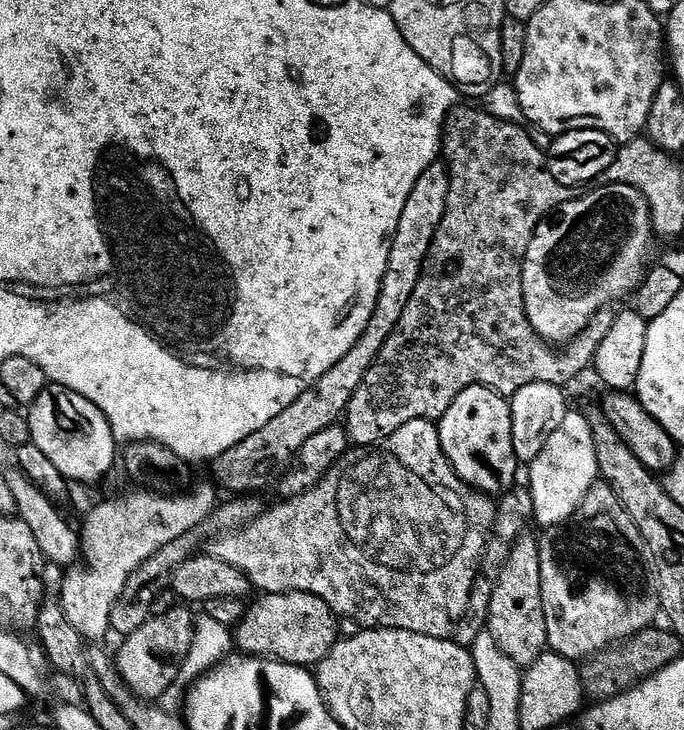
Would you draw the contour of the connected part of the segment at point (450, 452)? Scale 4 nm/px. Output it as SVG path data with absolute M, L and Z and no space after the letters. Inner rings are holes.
M480 384L470 386L467 392L454 398L438 427L442 450L461 482L489 498L499 498L517 487L512 405L499 392Z

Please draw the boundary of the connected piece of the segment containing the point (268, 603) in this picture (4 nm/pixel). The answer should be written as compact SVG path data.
M270 592L259 597L261 600L245 614L240 620L240 625L234 628L234 644L237 649L241 648L243 655L248 658L267 658L279 660L281 664L299 664L301 666L316 666L320 661L328 657L328 651L336 645L338 633L336 633L337 613L333 612L331 606L322 598L318 598L315 592Z

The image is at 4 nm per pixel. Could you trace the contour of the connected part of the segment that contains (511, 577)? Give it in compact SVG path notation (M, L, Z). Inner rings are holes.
M531 534L519 536L510 550L510 559L502 570L500 577L495 580L496 585L492 591L492 601L488 611L487 631L491 632L498 646L518 666L532 664L538 657L543 656L548 648L548 631L546 630L546 614L542 602L542 562L540 553L542 545Z

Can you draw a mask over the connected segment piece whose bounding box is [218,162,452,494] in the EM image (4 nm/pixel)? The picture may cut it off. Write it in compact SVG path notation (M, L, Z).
M444 162L432 164L414 182L414 190L410 190L410 198L406 198L406 210L402 210L402 222L398 222L398 230L394 234L394 242L390 250L390 262L386 266L386 274L382 278L382 286L378 294L378 302L374 306L374 314L362 330L362 338L354 342L350 354L342 358L314 386L310 386L274 422L266 422L262 430L250 434L238 446L229 452L223 452L218 461L220 474L230 486L234 494L248 494L264 488L268 483L275 481L295 460L298 450L306 446L309 438L314 434L322 434L322 430L335 428L343 421L352 399L364 387L366 374L376 365L378 354L382 354L382 346L400 327L402 314L406 314L406 306L414 294L420 281L424 264L428 260L428 251L436 237L438 226L446 214L446 202L450 198L450 182L452 173L449 165Z

